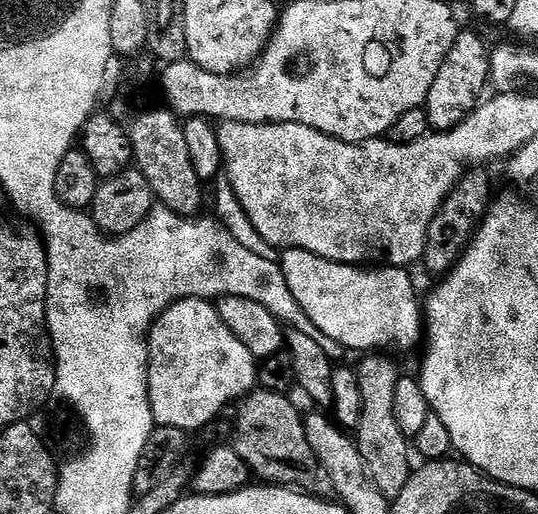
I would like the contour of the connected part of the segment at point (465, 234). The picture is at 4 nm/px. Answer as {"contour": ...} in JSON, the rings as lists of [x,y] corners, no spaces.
{"contour":[[[483,168],[468,169],[463,179],[449,192],[449,196],[433,216],[425,240],[425,252],[421,259],[422,265],[427,265],[429,273],[439,274],[438,276],[450,274],[451,269],[463,258],[463,253],[471,241],[475,239],[479,225],[487,217],[493,205],[491,178],[485,171]]]}

